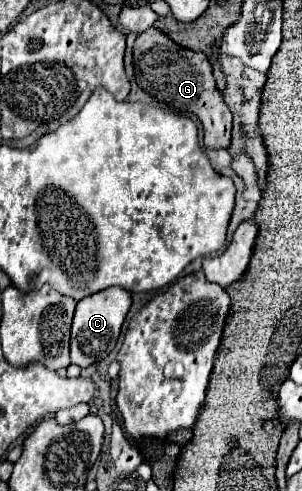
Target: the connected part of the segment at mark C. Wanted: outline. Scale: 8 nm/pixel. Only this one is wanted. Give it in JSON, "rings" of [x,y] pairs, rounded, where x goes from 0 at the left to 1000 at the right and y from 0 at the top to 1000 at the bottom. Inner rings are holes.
{"rings":[[[358,587],[344,595],[305,599],[291,607],[272,607],[252,619],[252,640],[238,656],[238,684],[232,684],[232,737],[258,741],[265,749],[291,749],[298,741],[318,741],[344,733],[364,713],[377,709],[404,656],[430,631],[430,599],[411,587]]]}

